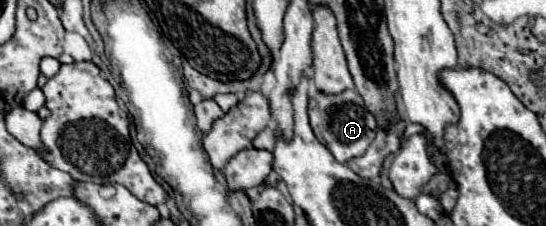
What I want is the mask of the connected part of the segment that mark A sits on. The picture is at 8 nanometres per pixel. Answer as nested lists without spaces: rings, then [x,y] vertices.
[[[342,91],[338,95],[316,93],[314,97],[310,97],[308,117],[316,139],[334,155],[338,163],[346,163],[350,157],[362,155],[374,141],[378,131],[378,127],[374,125],[374,117],[370,117],[362,97],[358,97],[356,91]]]

